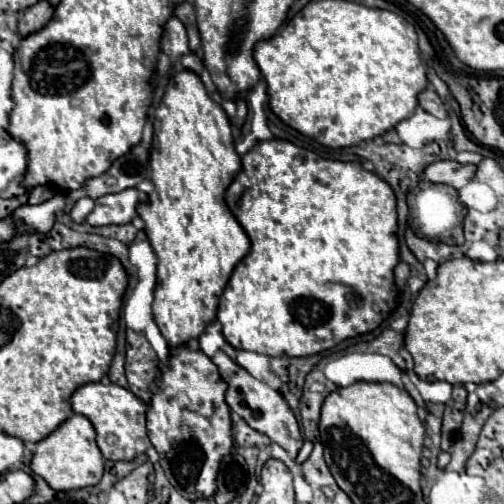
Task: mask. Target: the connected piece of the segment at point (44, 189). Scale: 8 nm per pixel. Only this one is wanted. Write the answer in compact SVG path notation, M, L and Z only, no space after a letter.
M35 186L29 194L29 204L41 204L45 200L49 200L55 194L55 190L51 186Z

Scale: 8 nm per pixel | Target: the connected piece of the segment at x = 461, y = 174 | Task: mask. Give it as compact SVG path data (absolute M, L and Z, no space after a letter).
M445 160L445 162L437 162L431 164L423 174L427 180L431 182L441 182L441 184L449 184L453 188L463 188L467 182L473 180L477 172L475 164L459 164L455 160Z

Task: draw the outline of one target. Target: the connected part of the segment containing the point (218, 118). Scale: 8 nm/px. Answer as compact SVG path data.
M183 70L183 72L177 72L177 74L169 80L169 84L167 84L167 88L165 88L165 94L163 94L163 98L161 98L161 104L155 108L155 118L153 118L151 180L153 180L153 184L155 184L155 190L149 194L149 202L147 202L147 204L139 204L139 206L137 206L137 214L139 214L139 216L143 218L143 222L145 222L145 234L147 234L149 242L151 242L155 254L157 254L157 288L155 288L155 300L153 300L153 316L155 316L155 322L157 322L157 326L159 326L163 338L167 340L169 348L181 348L181 346L185 346L187 342L199 338L199 336L205 332L205 328L217 318L217 306L219 306L219 298L221 298L221 294L223 294L223 288L227 286L229 276L231 276L235 264L237 264L241 258L245 258L247 252L249 252L249 248L251 248L249 236L245 234L245 230L241 228L241 224L235 220L235 216L231 214L231 210L227 208L227 202L225 202L225 190L229 188L229 184L233 182L233 178L235 178L239 172L241 172L241 158L239 158L239 154L235 152L231 122L229 122L227 114L223 112L221 106L217 106L217 104L209 98L209 94L207 94L203 82L199 80L199 76L197 76L195 72L185 72L185 70Z

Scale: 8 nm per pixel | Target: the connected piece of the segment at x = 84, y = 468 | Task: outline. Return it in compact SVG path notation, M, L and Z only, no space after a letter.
M81 414L69 416L51 436L37 442L37 450L31 460L31 470L47 480L53 490L73 490L87 488L101 480L105 458L95 442L95 428L89 418Z

